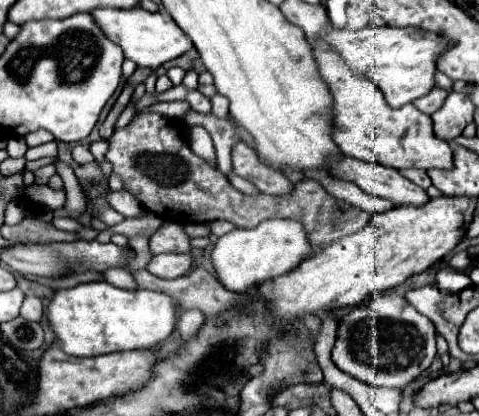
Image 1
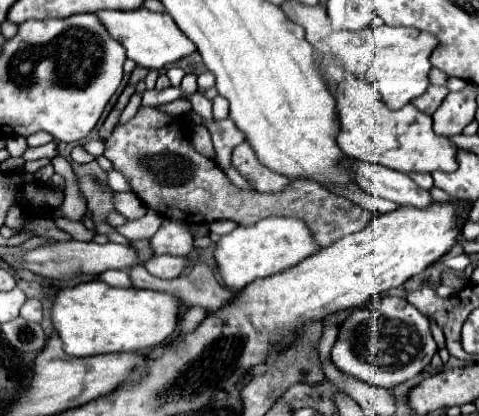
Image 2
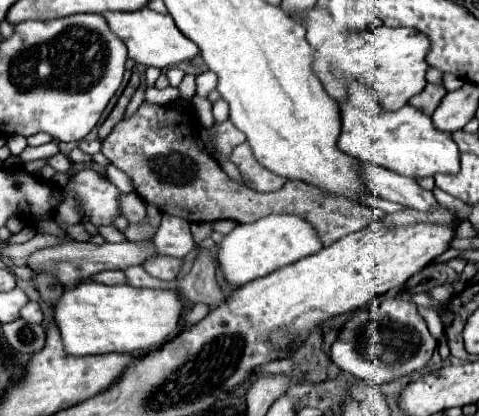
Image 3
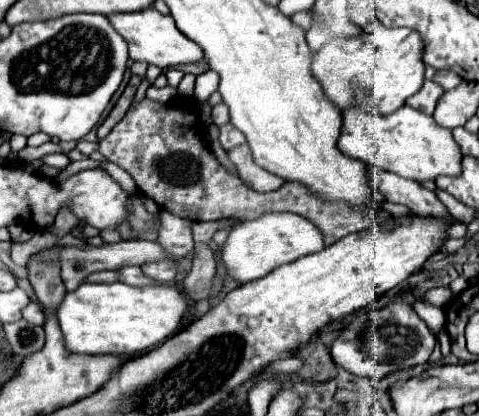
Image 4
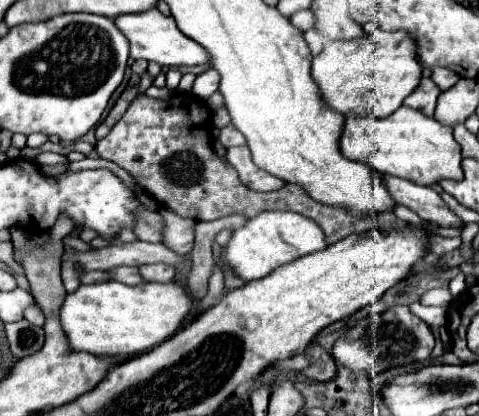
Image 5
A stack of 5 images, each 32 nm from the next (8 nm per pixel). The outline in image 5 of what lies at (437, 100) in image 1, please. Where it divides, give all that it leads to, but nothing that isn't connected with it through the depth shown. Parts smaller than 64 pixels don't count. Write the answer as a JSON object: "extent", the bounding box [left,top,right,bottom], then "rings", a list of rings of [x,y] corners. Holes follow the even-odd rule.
{"extent":[404,78,440,116],"rings":[[[422,78],[420,84],[416,86],[416,90],[404,100],[404,106],[410,106],[410,108],[416,108],[420,112],[424,112],[426,116],[434,116],[434,110],[436,110],[436,100],[440,96],[440,88],[430,80],[430,78]]]}

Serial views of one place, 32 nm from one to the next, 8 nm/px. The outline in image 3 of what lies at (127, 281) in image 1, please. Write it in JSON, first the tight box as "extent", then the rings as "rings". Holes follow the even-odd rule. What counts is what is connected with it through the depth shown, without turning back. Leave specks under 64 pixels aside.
{"extent":[90,270,126,284],"rings":[[[118,270],[118,272],[100,272],[100,274],[94,274],[90,280],[106,282],[106,284],[122,284],[122,282],[126,282],[122,270]]]}

